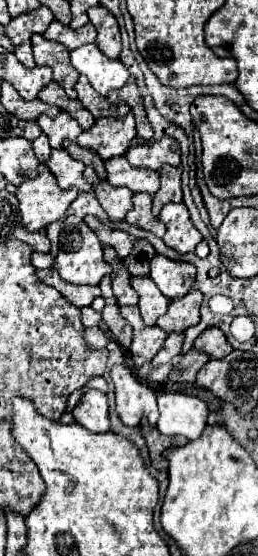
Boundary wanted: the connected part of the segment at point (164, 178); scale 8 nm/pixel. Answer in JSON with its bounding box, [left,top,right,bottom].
[153,165,181,217]

